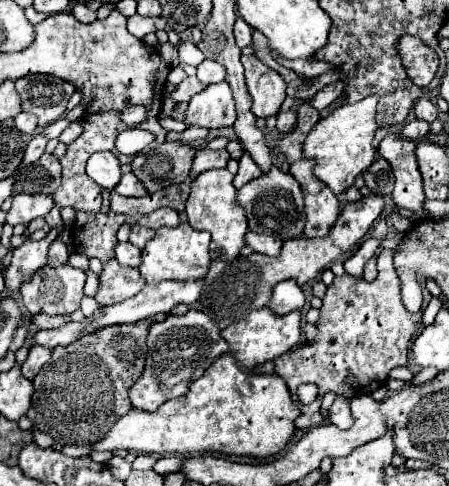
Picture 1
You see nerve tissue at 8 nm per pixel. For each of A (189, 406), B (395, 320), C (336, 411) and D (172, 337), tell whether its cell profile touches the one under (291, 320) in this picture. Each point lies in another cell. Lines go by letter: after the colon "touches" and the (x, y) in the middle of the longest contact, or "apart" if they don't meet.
A: touches (234, 357)
B: touches (287, 351)
C: apart
D: touches (225, 340)

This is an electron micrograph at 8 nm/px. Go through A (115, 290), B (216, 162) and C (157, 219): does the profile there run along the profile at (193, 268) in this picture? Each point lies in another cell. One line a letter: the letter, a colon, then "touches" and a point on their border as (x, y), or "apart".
A: touches (142, 276)
B: apart
C: touches (169, 226)

